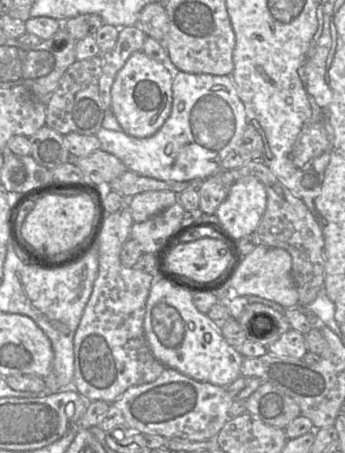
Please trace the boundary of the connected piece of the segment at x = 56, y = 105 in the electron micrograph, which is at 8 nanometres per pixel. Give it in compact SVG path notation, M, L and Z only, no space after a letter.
M101 54L85 60L76 60L65 72L57 89L46 105L46 125L65 136L69 133L96 135L102 127L104 105L99 92L102 71Z

